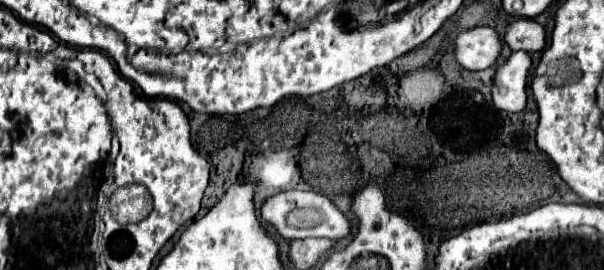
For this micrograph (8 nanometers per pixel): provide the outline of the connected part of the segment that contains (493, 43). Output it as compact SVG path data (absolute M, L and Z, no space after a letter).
M477 26L461 32L455 38L455 60L465 70L485 70L489 68L501 50L501 40L497 32L489 26Z

